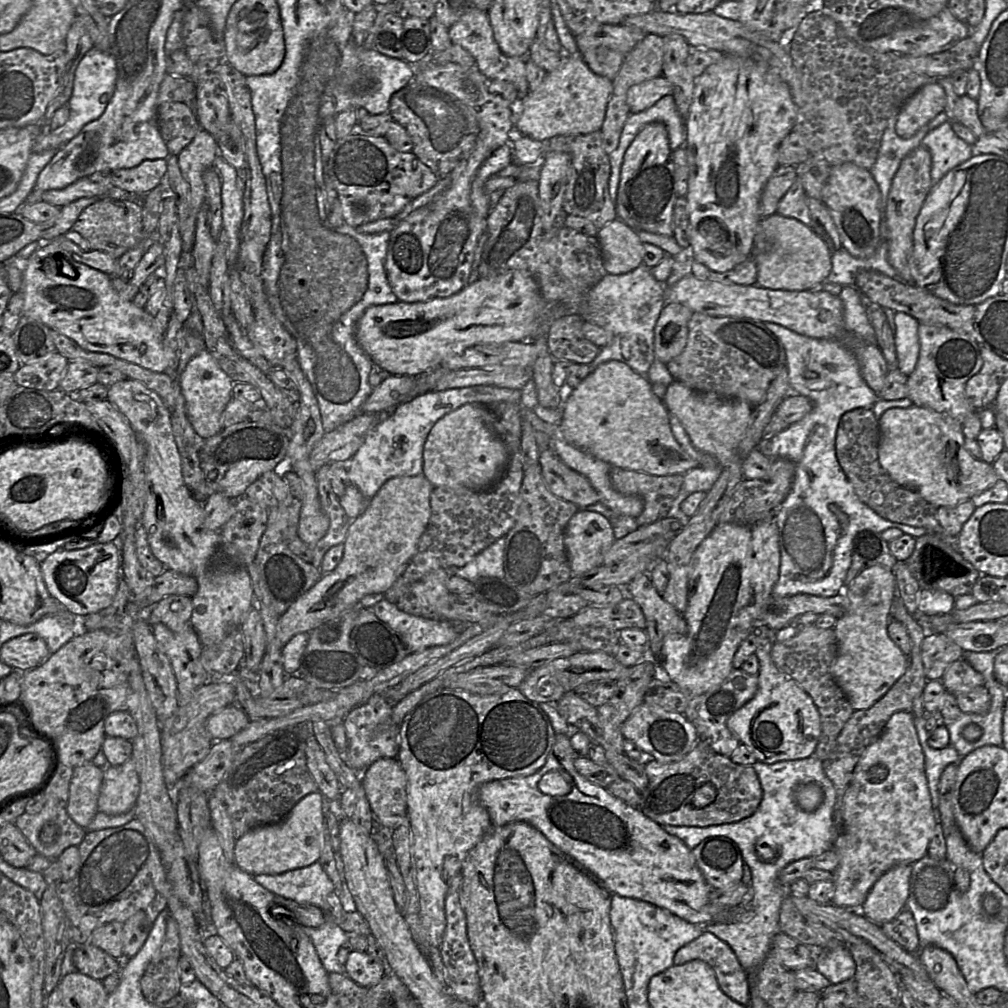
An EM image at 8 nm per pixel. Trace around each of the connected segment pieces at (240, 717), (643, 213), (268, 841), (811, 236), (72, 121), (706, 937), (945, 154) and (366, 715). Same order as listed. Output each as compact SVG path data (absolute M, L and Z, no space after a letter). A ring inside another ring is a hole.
M233 704L213 713L206 721L206 731L213 742L231 739L245 729L249 723L248 714L237 704Z
M655 122L643 128L627 148L620 169L615 196L617 219L634 231L673 235L673 214L679 199L678 174L672 159L666 126Z
M321 792L310 793L302 798L279 823L247 832L236 841L234 850L236 865L254 877L262 874L282 874L319 861L325 829L323 797Z
M776 213L761 219L759 232L767 238L769 246L765 252L753 255L758 269L756 284L769 289L804 291L826 282L833 251L810 226Z
M96 47L90 49L77 66L73 84L73 92L68 102L70 117L65 125L56 130L46 129L35 141L32 152L60 149L74 139L90 122L98 119L111 100L116 83L116 64L107 53Z
M704 931L676 952L674 964L682 965L695 959L707 962L714 969L721 989L729 997L749 1007L749 974L728 943L712 932Z
M951 121L937 126L922 139L921 145L931 153L933 184L974 155L971 145L954 132Z
M374 694L364 703L351 709L343 719L347 735L346 763L360 776L378 759L397 759L400 748L400 726L390 726L393 705L384 700L381 694Z

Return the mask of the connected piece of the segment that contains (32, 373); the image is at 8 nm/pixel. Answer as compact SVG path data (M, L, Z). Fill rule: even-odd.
M51 352L38 360L22 364L14 373L14 381L18 386L53 391L59 389L69 361L58 352Z

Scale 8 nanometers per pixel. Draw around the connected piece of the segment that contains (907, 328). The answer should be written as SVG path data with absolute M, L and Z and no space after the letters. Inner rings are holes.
M896 312L894 314L894 342L898 370L909 376L916 368L920 354L919 327L921 323L913 316Z

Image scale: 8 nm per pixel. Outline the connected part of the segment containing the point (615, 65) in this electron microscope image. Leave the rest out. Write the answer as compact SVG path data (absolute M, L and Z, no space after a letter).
M603 25L596 30L587 30L575 36L581 56L597 75L613 79L620 71L627 55L645 38L647 33L636 27Z

